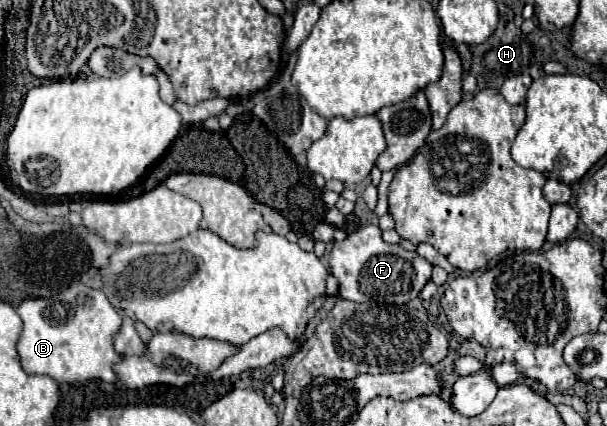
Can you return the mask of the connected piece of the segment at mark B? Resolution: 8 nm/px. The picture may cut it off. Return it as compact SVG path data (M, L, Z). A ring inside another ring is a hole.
M73 283L73 289L65 289L59 295L59 301L25 299L17 307L17 313L23 319L23 335L17 351L27 373L47 375L57 383L67 385L79 385L93 379L103 383L117 381L113 365L121 361L121 355L113 349L113 335L121 327L121 315L103 291Z

